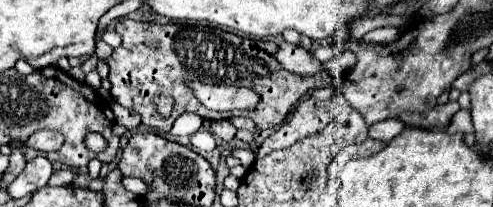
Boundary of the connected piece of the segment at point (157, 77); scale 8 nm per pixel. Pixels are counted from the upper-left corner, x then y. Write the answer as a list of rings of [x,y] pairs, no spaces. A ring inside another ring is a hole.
[[[132,19],[116,21],[116,33],[122,37],[122,45],[106,59],[110,67],[110,83],[112,83],[112,99],[128,109],[134,109],[142,115],[142,123],[150,129],[170,131],[174,119],[184,113],[192,111],[203,119],[213,120],[213,112],[200,105],[196,95],[192,95],[190,81],[200,79],[200,83],[216,83],[216,85],[236,85],[236,87],[250,87],[260,93],[261,100],[256,109],[246,113],[257,128],[261,130],[274,129],[280,125],[288,111],[300,101],[300,97],[318,87],[336,87],[336,79],[326,71],[314,77],[302,77],[280,67],[276,55],[276,43],[272,41],[254,41],[244,39],[234,33],[204,27],[204,25],[156,25],[156,23],[142,23]],[[206,65],[218,65],[220,71],[208,73]],[[164,95],[174,99],[174,109],[170,117],[162,117],[154,105],[154,97]]]

